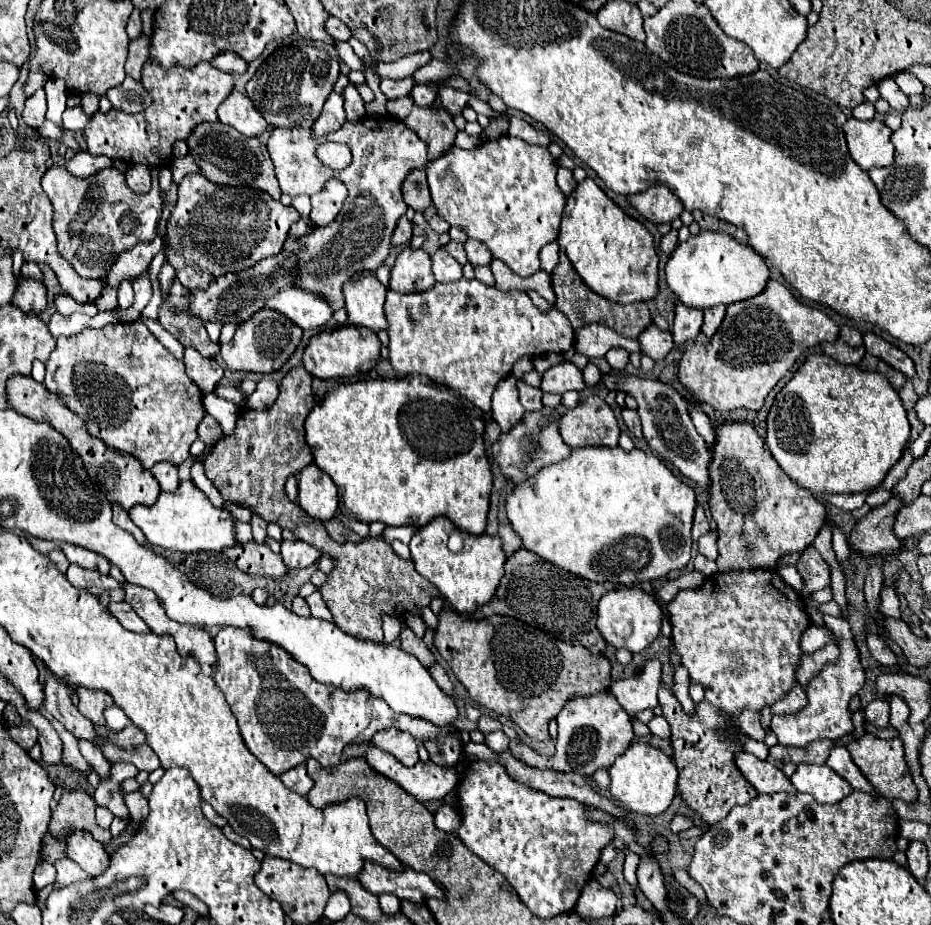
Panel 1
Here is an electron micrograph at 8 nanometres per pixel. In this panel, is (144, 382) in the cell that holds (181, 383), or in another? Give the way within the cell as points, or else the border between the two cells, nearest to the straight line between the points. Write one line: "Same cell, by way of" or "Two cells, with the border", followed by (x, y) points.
Same cell, by way of (153, 369)

